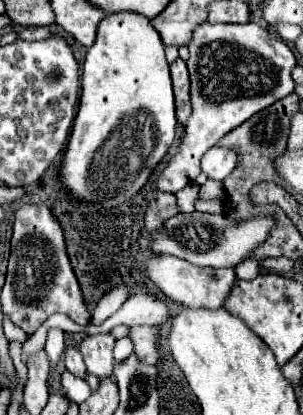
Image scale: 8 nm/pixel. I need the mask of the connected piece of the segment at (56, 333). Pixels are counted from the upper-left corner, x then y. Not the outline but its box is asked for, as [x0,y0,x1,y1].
[45,328,65,382]

